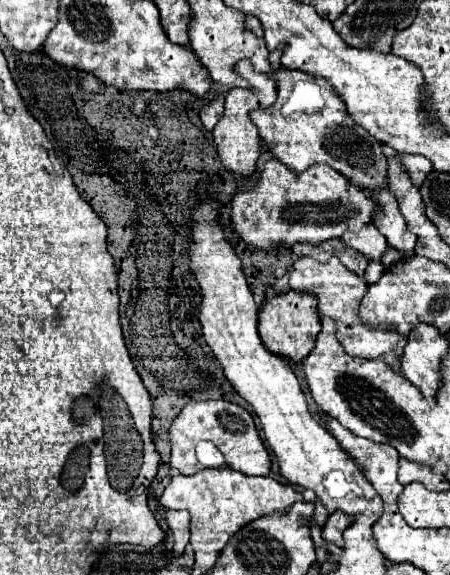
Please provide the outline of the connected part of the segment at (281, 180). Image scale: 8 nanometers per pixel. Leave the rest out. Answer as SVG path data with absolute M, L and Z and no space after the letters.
M270 160L254 186L254 192L238 192L232 198L232 226L242 236L242 240L254 248L272 248L272 246L292 246L296 242L320 244L330 238L340 238L346 230L356 232L372 222L372 196L364 192L364 188L356 188L350 180L344 180L340 172L328 168L326 164L312 164L304 172L292 172L280 160Z

